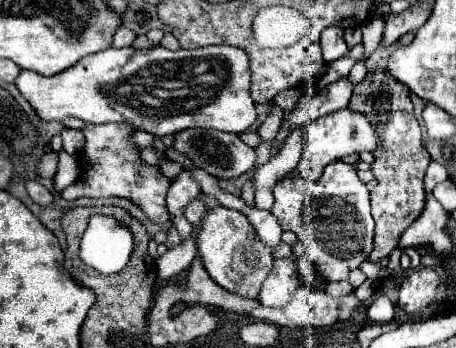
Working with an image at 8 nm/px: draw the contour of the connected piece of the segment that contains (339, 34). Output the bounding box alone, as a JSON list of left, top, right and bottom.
[322,26,348,62]

